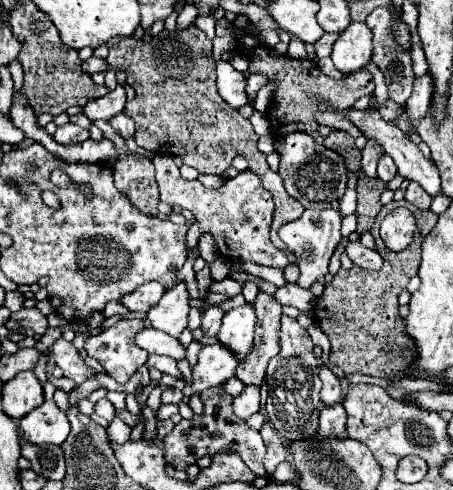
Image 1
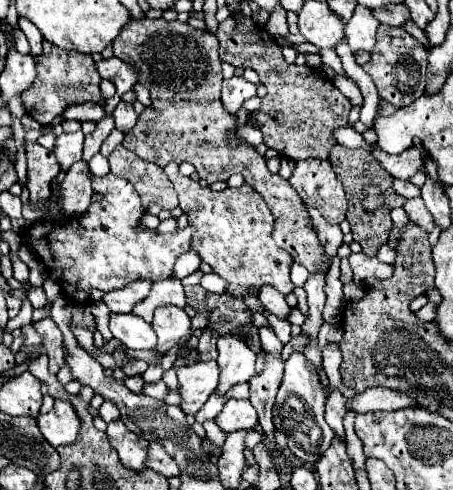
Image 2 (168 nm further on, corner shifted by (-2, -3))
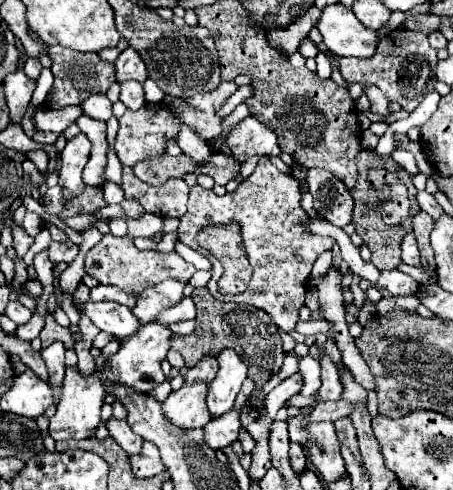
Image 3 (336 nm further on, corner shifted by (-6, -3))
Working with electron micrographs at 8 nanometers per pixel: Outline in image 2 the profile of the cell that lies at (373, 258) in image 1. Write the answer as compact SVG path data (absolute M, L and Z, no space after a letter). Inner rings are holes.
M352 253L348 257L350 261L350 267L354 271L354 281L358 285L372 285L374 281L380 281L380 279L386 279L392 275L394 267L392 265L386 265L382 261L378 261L376 257L368 257L366 253Z

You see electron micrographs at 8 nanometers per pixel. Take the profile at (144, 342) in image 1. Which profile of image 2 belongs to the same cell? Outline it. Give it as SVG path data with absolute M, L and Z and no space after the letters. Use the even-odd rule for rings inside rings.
M110 313L110 331L128 349L154 349L158 341L152 325L132 313Z

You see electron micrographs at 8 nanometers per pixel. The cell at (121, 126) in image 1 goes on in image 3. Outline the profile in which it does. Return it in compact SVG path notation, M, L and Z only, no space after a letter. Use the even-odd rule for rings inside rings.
M132 81L122 83L122 85L120 85L120 101L122 101L128 109L132 109L132 111L140 109L140 107L146 103L142 83L132 83Z

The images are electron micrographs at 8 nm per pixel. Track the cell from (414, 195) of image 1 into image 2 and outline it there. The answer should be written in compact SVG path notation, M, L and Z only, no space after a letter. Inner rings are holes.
M422 197L408 199L408 201L404 203L404 209L406 209L406 213L408 213L410 221L418 223L422 229L426 229L428 233L432 233L432 229L434 229L432 215L428 215L428 209L424 207L424 201L422 201Z

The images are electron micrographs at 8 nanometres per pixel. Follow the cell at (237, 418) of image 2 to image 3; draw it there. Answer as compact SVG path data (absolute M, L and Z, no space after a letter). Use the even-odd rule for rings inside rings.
M232 409L226 415L212 419L204 427L204 443L214 451L224 449L238 439L238 427L240 427L240 411Z

